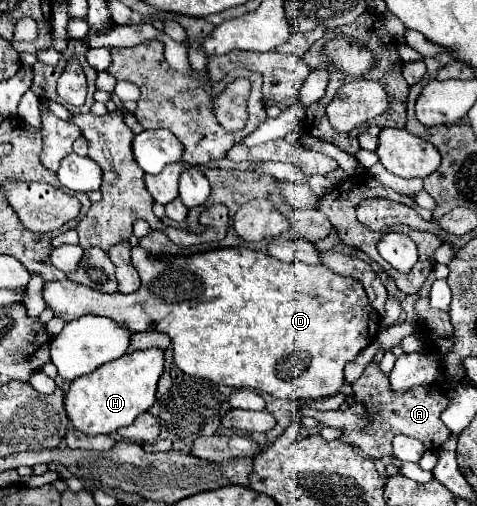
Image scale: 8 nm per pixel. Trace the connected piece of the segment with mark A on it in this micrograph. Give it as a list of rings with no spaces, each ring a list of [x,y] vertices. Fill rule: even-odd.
[[[372,361],[360,379],[352,383],[354,389],[354,403],[348,409],[335,411],[318,411],[309,407],[301,407],[298,410],[299,416],[314,417],[326,427],[340,427],[342,441],[348,441],[350,445],[362,447],[366,455],[392,455],[392,439],[400,433],[412,435],[426,443],[430,451],[438,451],[442,443],[452,435],[450,429],[442,423],[440,413],[448,407],[450,399],[446,393],[442,393],[434,383],[432,385],[418,385],[414,389],[396,393],[390,387],[388,375],[380,371],[380,365]],[[378,433],[378,435],[372,435]]]

